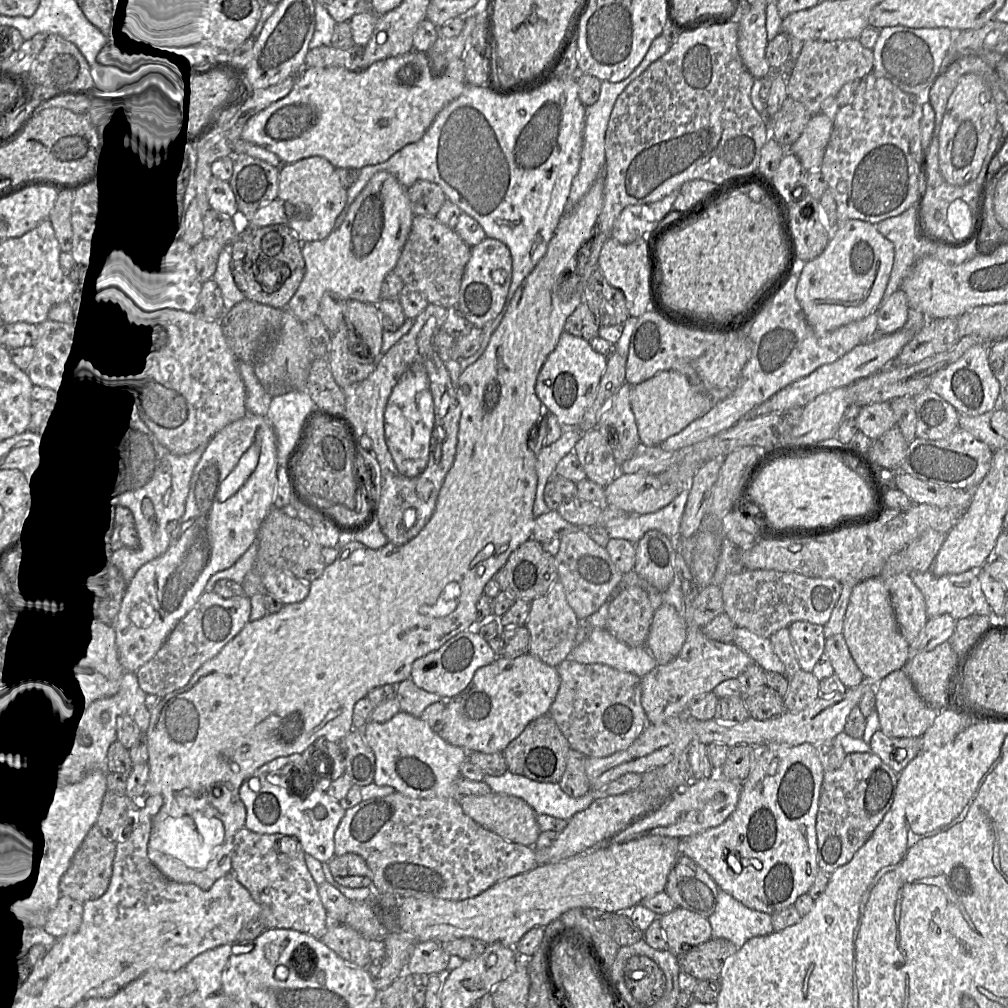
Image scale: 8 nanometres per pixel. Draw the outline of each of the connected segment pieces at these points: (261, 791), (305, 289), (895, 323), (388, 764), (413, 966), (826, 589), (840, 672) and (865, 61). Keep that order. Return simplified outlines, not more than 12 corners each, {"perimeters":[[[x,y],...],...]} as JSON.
{"perimeters":[[[276,758],[241,785],[244,827],[328,863],[346,810],[310,760]],[[376,173],[340,227],[302,243],[286,309],[304,323],[325,292],[377,304],[414,216]],[[899,289],[876,310],[879,334],[907,322],[907,297]],[[399,711],[361,732],[376,785],[454,798],[467,752]],[[436,941],[416,942],[413,975],[439,974],[450,961]],[[749,570],[719,586],[736,627],[764,638],[795,621],[824,626],[834,578]],[[842,633],[825,639],[826,654],[846,688],[864,675]],[[859,39],[803,43],[787,95],[811,115],[872,72]]]}

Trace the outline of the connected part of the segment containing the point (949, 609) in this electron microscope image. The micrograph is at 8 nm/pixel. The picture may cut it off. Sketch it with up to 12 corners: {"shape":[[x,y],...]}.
{"shape":[[977,570],[909,576],[929,619],[992,616]]}

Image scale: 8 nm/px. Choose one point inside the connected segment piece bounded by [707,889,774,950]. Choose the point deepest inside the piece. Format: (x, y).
(731, 920)

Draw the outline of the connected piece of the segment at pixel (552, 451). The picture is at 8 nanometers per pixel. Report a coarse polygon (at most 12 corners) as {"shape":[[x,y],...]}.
{"shape":[[564,428],[561,437],[537,454],[535,518],[550,511],[544,489],[555,475],[560,460],[584,432]]}

